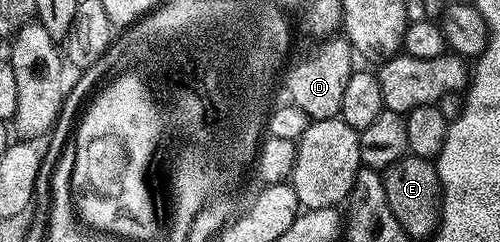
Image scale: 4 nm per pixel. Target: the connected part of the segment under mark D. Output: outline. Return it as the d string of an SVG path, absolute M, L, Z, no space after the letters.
M326 37L307 59L299 63L291 62L285 68L286 91L290 94L289 102L301 109L310 118L333 119L342 110L344 88L348 86L348 77L355 71L356 52L345 37Z

